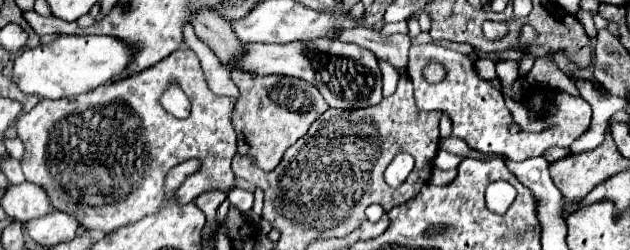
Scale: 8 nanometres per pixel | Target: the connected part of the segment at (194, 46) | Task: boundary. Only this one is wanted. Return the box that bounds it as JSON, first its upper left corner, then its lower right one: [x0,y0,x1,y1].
[179,24,240,100]

